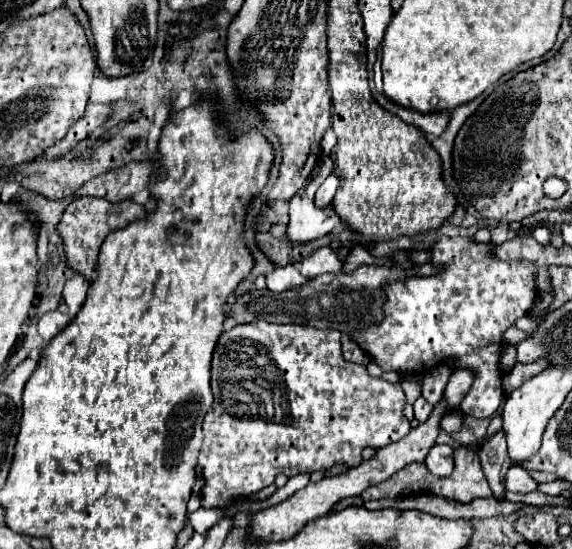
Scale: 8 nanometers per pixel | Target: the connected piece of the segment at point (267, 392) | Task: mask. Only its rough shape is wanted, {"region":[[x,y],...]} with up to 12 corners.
{"region":[[256,320],[212,356],[202,508],[404,438],[338,330]]}

